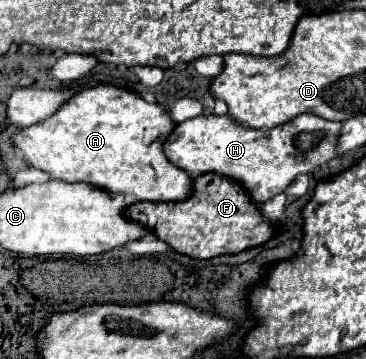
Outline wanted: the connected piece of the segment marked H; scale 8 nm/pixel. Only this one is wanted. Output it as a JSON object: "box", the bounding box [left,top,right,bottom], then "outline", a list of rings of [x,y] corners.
{"box":[164,114,342,204],"outline":[[[300,114],[270,130],[250,130],[226,116],[196,116],[174,126],[164,142],[164,156],[190,176],[214,172],[242,184],[244,192],[262,204],[284,192],[298,174],[314,172],[336,156],[336,140],[342,122],[330,122],[314,114]]]}

